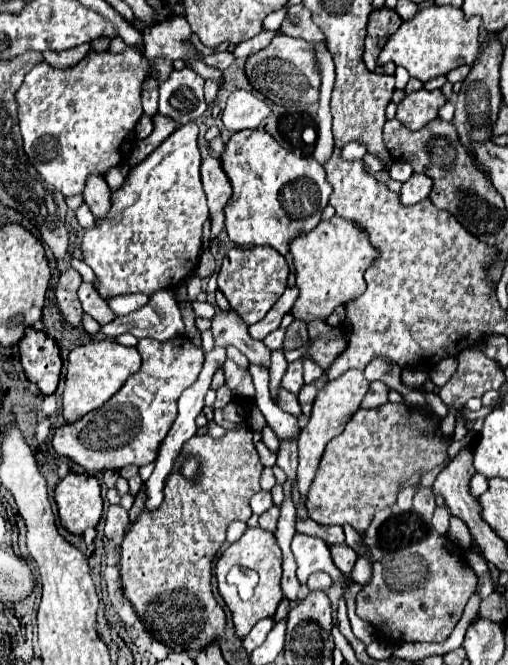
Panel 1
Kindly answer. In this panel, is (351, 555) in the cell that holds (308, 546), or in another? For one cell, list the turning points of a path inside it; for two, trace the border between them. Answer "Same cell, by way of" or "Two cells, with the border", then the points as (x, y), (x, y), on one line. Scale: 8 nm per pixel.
Two cells, with the border (329, 546), (331, 554), (333, 555), (334, 563), (337, 564), (338, 569), (340, 569), (342, 573), (345, 573), (346, 575), (350, 576)

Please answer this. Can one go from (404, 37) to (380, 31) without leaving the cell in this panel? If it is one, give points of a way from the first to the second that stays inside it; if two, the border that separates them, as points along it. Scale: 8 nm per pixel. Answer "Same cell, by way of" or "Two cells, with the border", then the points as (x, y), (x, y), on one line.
Two cells, with the border (397, 66), (394, 62), (379, 64), (378, 61), (380, 53), (382, 52), (384, 45), (388, 42), (390, 35), (393, 35), (403, 22)

